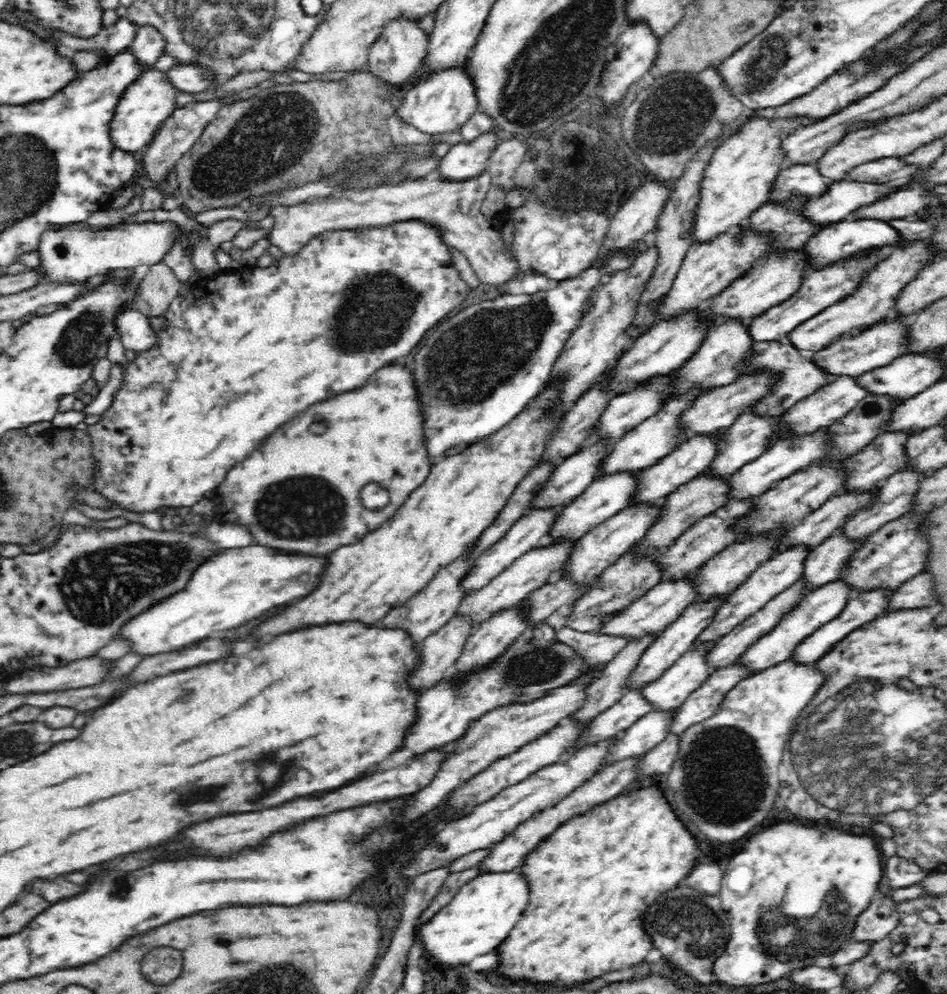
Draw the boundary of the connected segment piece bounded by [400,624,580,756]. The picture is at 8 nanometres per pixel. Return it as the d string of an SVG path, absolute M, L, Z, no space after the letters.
M534 624L486 671L476 672L468 679L460 680L460 684L453 684L452 679L447 677L440 680L435 688L424 692L416 700L416 720L403 730L400 750L413 750L412 754L416 756L443 748L456 737L462 736L470 721L478 720L498 705L526 704L545 696L550 689L571 684L579 668L579 658L572 649L556 642L555 630L545 624Z

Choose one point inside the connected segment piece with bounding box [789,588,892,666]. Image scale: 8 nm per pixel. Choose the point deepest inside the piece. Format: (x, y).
(863, 607)

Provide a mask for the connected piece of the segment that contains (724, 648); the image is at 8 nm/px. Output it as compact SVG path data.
M796 581L793 582L786 590L775 594L760 610L751 614L748 618L745 618L738 626L735 626L728 634L721 636L718 640L713 641L713 645L709 648L709 651L703 656L703 661L710 672L726 668L726 666L732 665L735 660L746 650L749 644L752 644L759 636L762 636L765 632L768 632L778 619L791 608L796 606L796 603L806 594L804 590L801 590L803 584Z

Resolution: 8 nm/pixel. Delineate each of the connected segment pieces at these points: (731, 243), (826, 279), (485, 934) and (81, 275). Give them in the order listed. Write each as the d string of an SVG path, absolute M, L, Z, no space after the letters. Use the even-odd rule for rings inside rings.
M733 232L718 236L712 243L694 243L686 251L682 259L680 270L672 282L672 286L660 297L649 302L651 314L656 322L666 322L676 319L686 312L698 309L709 300L711 296L723 291L732 284L746 269L752 266L752 261L764 256L768 251L768 239L758 233L745 233L743 240L738 243Z
M854 255L848 262L837 261L821 270L808 272L804 280L801 280L800 286L786 299L778 304L772 305L767 311L753 316L747 320L746 332L750 336L750 341L754 342L782 342L785 341L787 332L790 332L795 326L810 318L813 314L820 312L829 304L836 302L844 295L850 294L858 282L874 268L878 258L870 256L866 260L859 260L859 256Z
M516 872L482 874L464 884L448 906L438 910L426 924L420 926L420 944L432 960L442 966L462 966L480 954L492 952L504 940L526 908L528 888L524 888Z
M168 221L119 223L98 231L86 229L81 223L70 224L43 237L38 250L40 263L36 268L41 268L45 274L45 282L84 282L116 268L135 268L157 263L168 248L179 241L181 235L181 229Z

